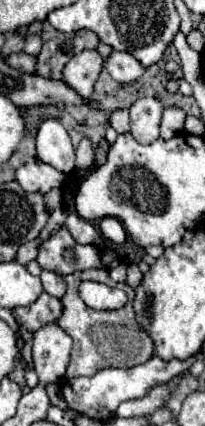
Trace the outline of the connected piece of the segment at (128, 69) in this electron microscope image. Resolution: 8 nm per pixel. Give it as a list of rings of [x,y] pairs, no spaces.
[[[112,51],[104,67],[118,83],[134,83],[144,73],[140,61],[136,61],[130,53],[122,53],[122,51]]]

